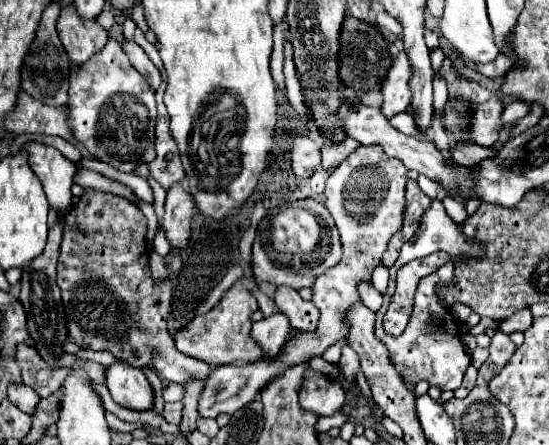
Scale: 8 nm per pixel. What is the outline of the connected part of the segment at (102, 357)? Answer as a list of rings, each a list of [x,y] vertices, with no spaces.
[[[81,351],[81,353],[77,353],[77,357],[97,361],[97,363],[101,363],[101,365],[105,365],[105,367],[121,361],[121,359],[117,359],[117,357],[115,357],[113,353],[109,353],[109,351]]]

